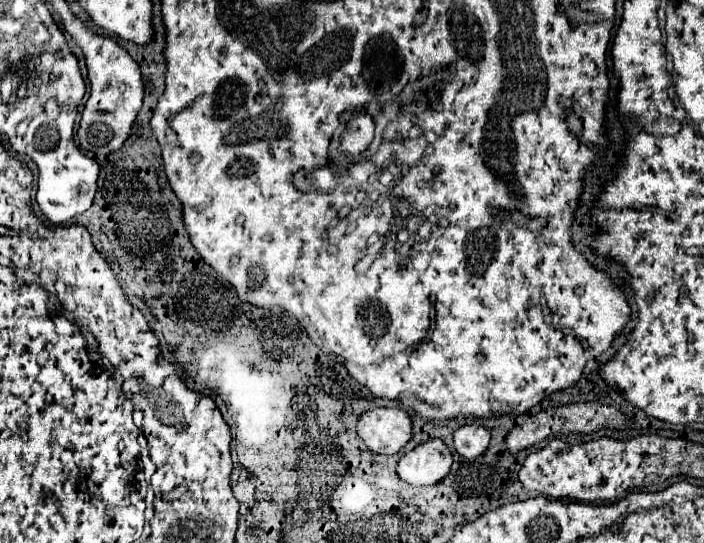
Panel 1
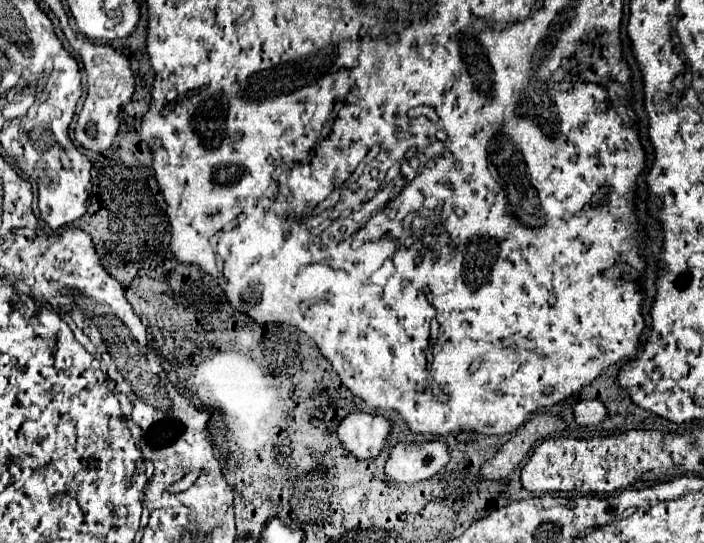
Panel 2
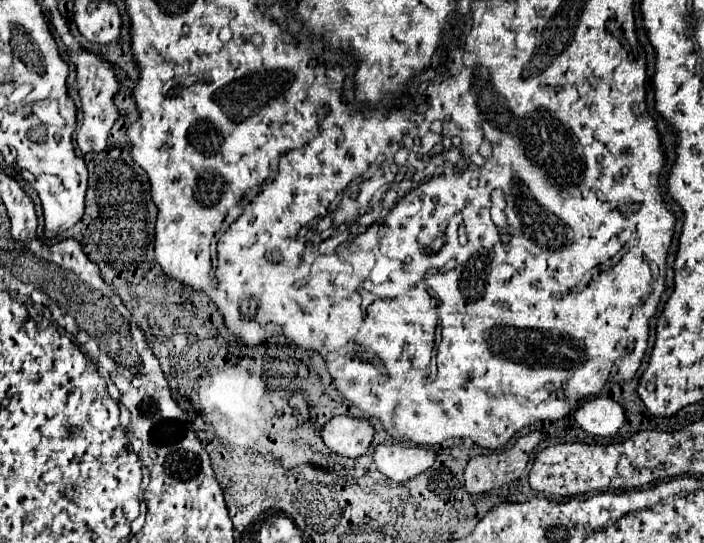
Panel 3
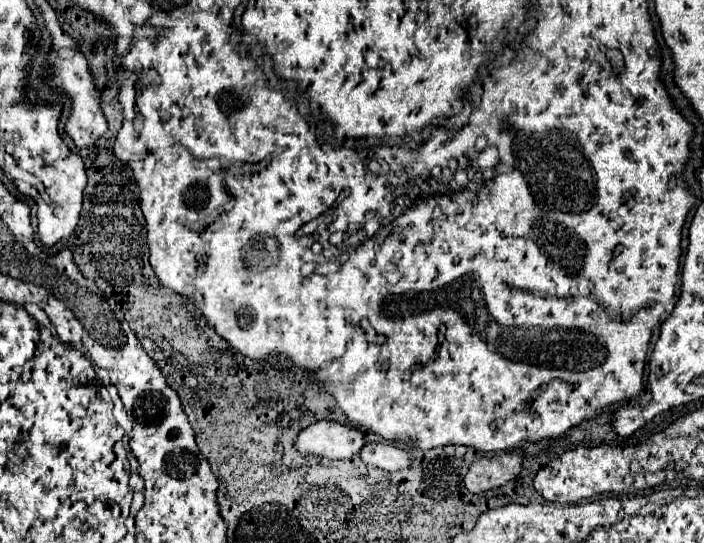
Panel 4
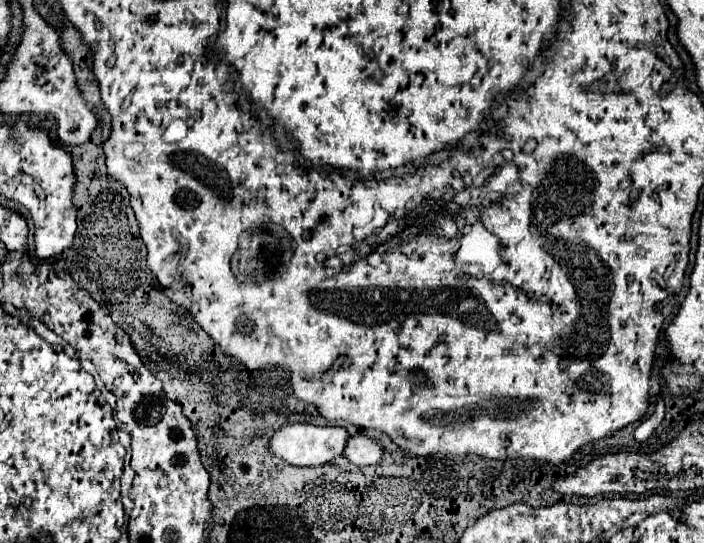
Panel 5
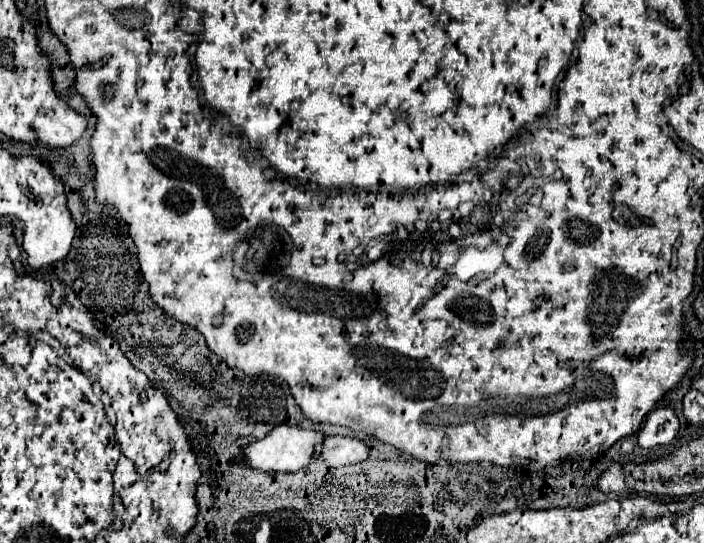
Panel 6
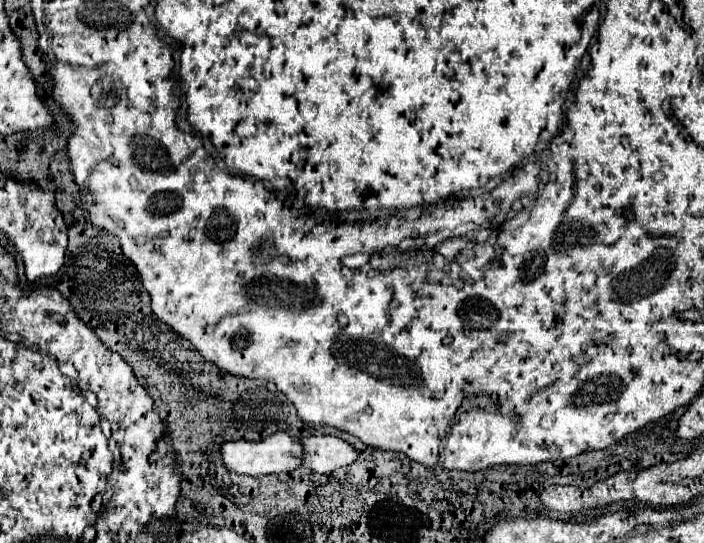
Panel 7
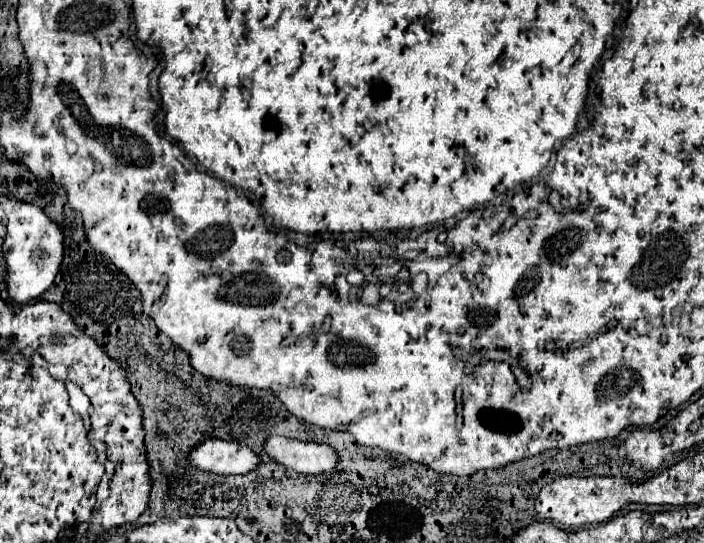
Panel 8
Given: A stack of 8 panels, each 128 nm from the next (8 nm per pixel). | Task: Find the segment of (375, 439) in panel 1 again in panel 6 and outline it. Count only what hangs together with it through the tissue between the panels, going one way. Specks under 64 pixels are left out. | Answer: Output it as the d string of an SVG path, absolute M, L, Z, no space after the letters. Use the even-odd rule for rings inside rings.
M276 426L264 440L258 440L246 448L246 464L262 468L264 472L298 472L320 456L324 434L316 430L304 430L300 426Z

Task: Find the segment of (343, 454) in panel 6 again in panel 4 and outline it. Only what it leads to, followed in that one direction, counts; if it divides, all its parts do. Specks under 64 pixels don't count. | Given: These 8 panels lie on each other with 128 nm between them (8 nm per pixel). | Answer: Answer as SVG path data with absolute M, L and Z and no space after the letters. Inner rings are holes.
M378 442L378 444L366 444L360 450L360 456L366 464L374 464L376 468L388 470L388 472L400 472L410 466L412 456L406 450L400 450L392 444Z

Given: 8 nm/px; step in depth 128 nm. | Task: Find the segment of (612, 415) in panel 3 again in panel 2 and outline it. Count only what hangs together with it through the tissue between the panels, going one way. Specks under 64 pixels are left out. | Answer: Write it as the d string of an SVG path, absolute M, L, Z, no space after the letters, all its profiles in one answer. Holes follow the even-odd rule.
M580 402L576 406L576 422L582 426L588 424L600 424L606 420L606 408L604 406L592 406L592 402Z

